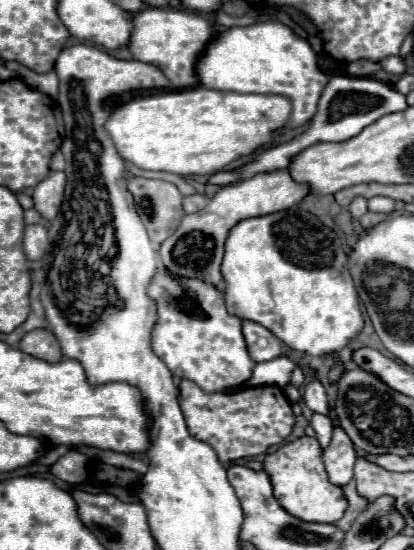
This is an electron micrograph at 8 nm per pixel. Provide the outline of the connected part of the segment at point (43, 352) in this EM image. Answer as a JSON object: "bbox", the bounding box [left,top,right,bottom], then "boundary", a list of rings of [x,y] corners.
{"bbox":[18,329,62,363],"boundary":[[[36,329],[26,333],[18,343],[18,349],[48,363],[58,363],[62,359],[62,349],[58,345],[58,339],[48,329]]]}

